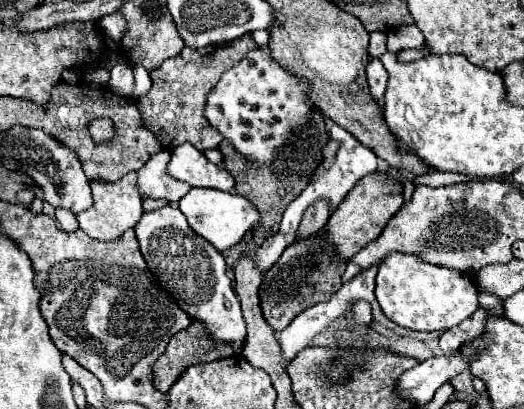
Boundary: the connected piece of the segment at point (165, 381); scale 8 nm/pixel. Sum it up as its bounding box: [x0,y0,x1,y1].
[152,322,236,392]

